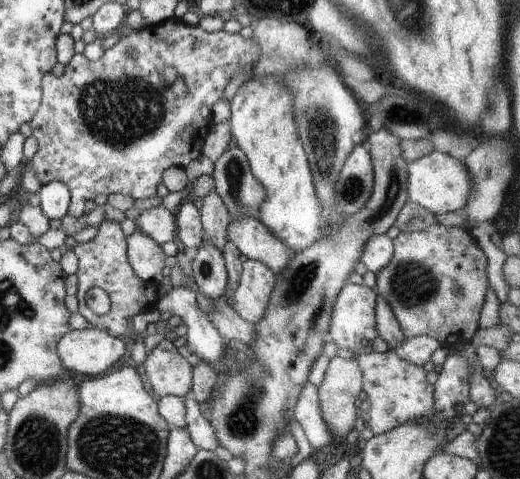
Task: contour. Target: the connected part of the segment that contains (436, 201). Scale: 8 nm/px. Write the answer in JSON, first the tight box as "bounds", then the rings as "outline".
{"bounds":[407,150,475,215],"outline":[[[433,150],[430,154],[409,162],[407,169],[409,199],[435,215],[462,211],[470,202],[475,190],[473,176],[465,162],[440,151]]]}

